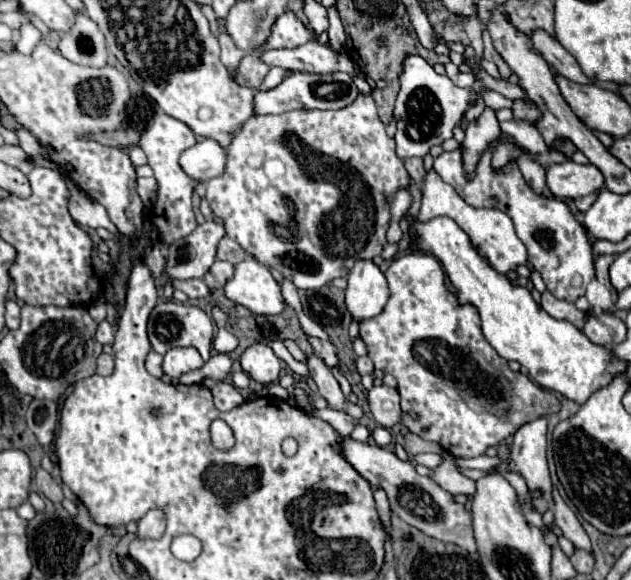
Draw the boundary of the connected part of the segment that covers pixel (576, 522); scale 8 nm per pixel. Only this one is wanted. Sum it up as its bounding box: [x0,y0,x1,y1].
[553,490,591,552]

